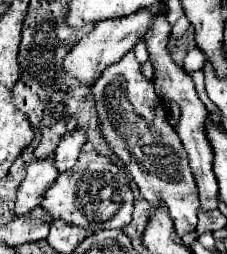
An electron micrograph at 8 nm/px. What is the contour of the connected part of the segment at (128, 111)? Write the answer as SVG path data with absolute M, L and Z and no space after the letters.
M143 39L139 40L134 51L136 57L134 53L124 55L118 63L106 67L92 85L100 135L118 155L118 159L124 161L142 197L150 203L166 203L178 235L184 235L198 223L198 189L188 167L186 149L178 133L166 121L164 101L154 93L152 81L140 73L140 64L149 59Z

